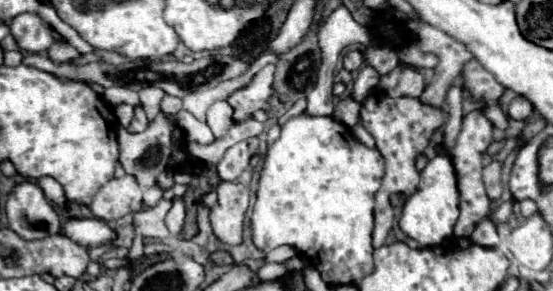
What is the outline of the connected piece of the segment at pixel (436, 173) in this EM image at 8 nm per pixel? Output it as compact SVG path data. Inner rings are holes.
M440 154L440 156L432 158L426 164L426 168L420 172L420 184L418 184L416 192L406 196L398 226L408 238L414 238L422 246L438 246L444 238L452 236L452 228L454 228L456 220L458 220L456 174L454 174L454 166L452 166L450 158L446 154Z

